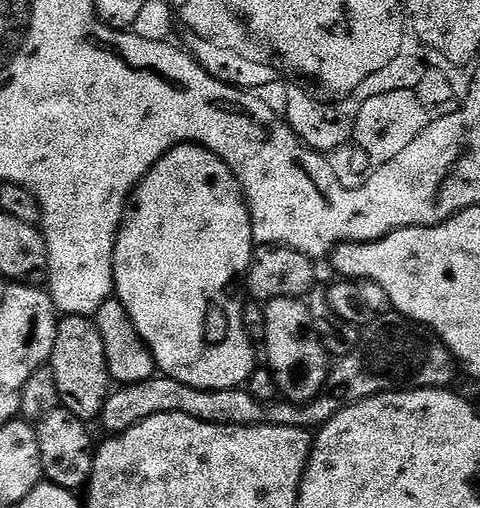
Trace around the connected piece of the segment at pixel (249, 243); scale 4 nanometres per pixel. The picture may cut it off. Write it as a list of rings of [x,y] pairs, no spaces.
[[[174,144],[168,147],[164,156],[150,165],[148,172],[141,178],[141,183],[133,187],[133,192],[128,195],[125,203],[125,214],[119,220],[117,243],[113,245],[111,251],[111,286],[117,301],[123,304],[127,316],[131,316],[139,336],[151,352],[153,362],[164,377],[174,378],[179,380],[179,384],[187,384],[191,388],[200,390],[236,390],[248,383],[255,369],[255,363],[253,363],[255,346],[243,328],[241,315],[243,298],[237,295],[237,289],[239,291],[242,289],[243,279],[249,270],[254,249],[253,220],[250,208],[245,203],[245,196],[241,193],[241,185],[231,172],[228,162],[222,160],[220,154],[211,152],[206,146]]]

